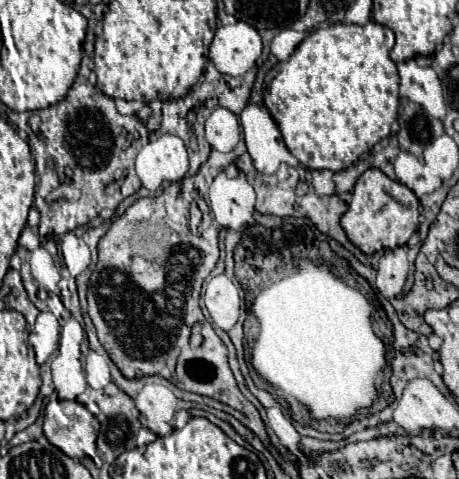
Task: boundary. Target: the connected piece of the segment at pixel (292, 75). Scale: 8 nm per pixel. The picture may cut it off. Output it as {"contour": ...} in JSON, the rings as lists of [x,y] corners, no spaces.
{"contour":[[[368,20],[368,24],[358,26],[358,24],[334,24],[330,28],[318,28],[316,32],[308,34],[300,46],[294,50],[294,54],[286,60],[286,62],[278,62],[264,78],[264,106],[268,108],[268,112],[272,114],[272,118],[276,120],[282,140],[286,144],[286,148],[310,170],[332,170],[338,172],[342,170],[342,166],[350,166],[354,164],[362,154],[370,152],[372,146],[376,142],[380,142],[382,138],[388,138],[392,132],[392,124],[396,122],[396,114],[398,114],[398,68],[396,64],[390,60],[390,50],[394,46],[394,32],[382,24],[376,24],[374,20]]]}

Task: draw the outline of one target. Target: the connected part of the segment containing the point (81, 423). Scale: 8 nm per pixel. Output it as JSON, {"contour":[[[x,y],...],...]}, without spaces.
{"contour":[[[50,400],[44,412],[44,434],[70,458],[94,456],[100,424],[77,401]]]}

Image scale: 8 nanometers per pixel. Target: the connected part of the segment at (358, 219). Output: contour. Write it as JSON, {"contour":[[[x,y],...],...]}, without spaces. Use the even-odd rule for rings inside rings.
{"contour":[[[370,168],[366,170],[352,194],[352,202],[348,204],[346,214],[342,216],[342,228],[348,238],[366,254],[374,254],[384,248],[398,248],[408,242],[408,238],[418,230],[418,200],[412,190],[404,184],[390,180],[382,170]]]}

